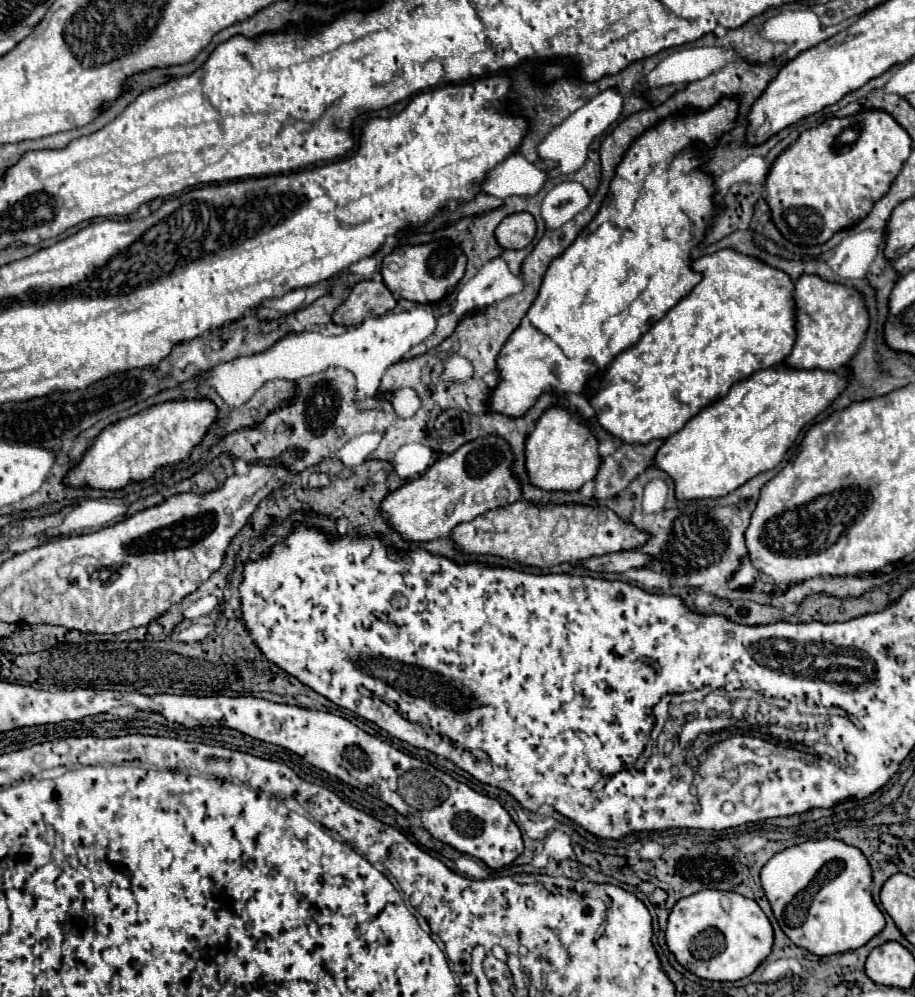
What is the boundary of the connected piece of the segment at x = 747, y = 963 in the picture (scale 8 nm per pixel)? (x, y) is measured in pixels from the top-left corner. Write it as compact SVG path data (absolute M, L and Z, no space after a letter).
M704 889L680 899L668 917L666 945L678 963L700 979L738 981L748 977L772 949L772 925L756 901L738 893Z

